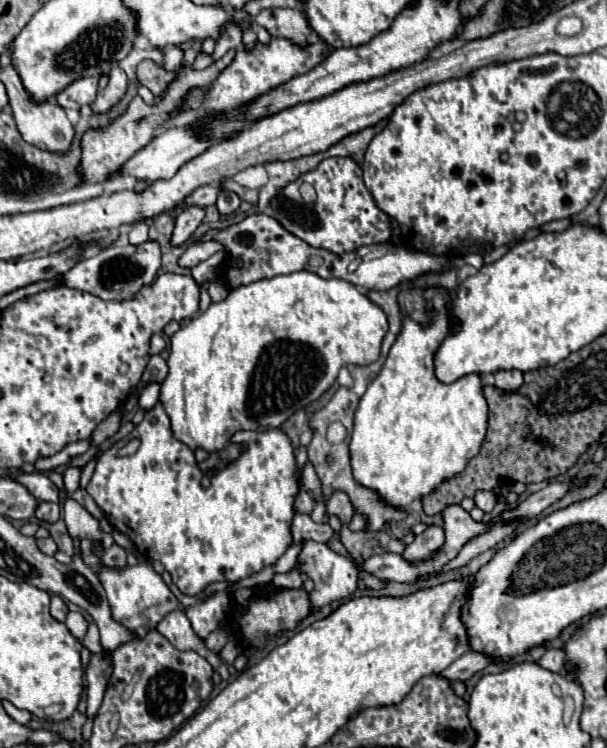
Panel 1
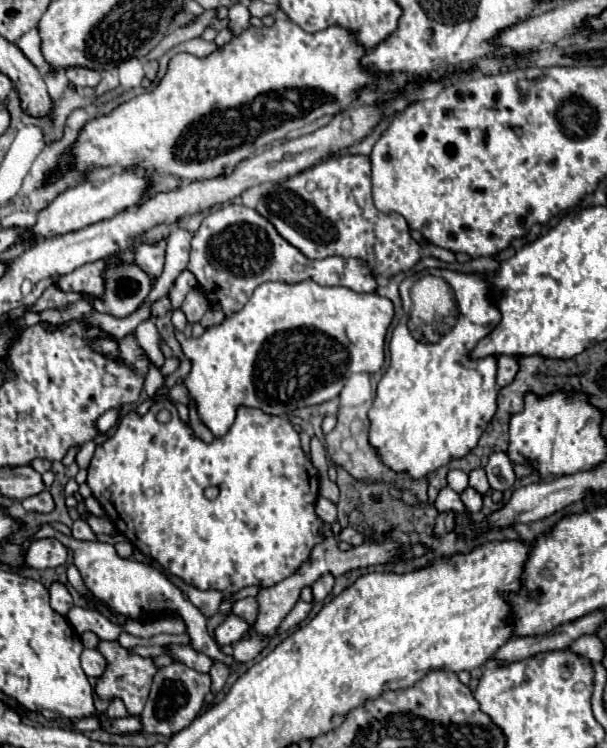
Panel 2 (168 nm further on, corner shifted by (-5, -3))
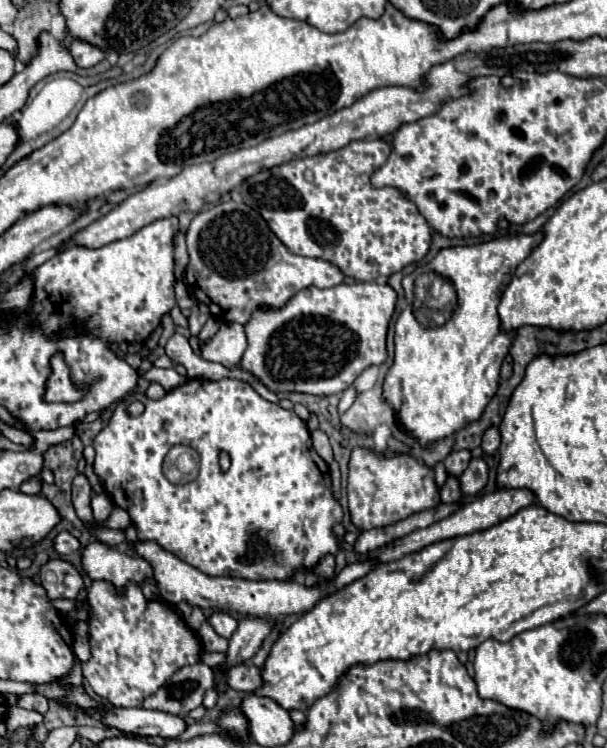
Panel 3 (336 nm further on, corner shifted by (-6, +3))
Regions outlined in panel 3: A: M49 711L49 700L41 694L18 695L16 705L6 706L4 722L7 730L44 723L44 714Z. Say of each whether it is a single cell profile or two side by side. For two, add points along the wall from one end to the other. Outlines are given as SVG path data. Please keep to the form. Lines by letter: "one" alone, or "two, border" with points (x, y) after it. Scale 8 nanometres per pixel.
A: two, border (16, 705), (35, 710), (43, 715)

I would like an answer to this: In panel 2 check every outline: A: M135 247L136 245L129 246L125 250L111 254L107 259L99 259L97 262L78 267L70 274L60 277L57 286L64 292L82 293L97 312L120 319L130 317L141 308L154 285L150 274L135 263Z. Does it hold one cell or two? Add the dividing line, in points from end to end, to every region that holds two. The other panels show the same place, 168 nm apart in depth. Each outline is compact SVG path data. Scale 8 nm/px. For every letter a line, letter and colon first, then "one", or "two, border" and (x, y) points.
A: two, border (107, 259), (101, 273), (103, 281), (101, 294), (88, 298)

